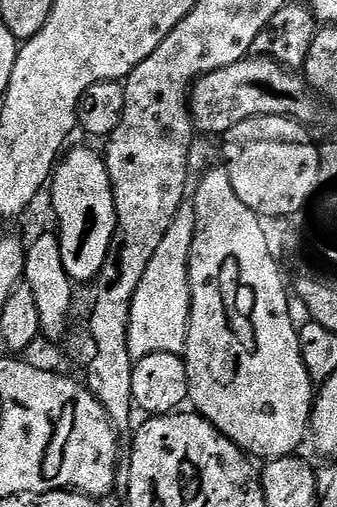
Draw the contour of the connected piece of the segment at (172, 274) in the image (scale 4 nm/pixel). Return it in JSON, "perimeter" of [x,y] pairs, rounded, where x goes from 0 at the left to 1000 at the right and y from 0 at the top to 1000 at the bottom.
{"perimeter":[[[567,402],[537,404],[504,456],[493,456],[386,606],[380,637],[380,692],[392,706],[412,708],[460,696],[543,698],[558,667],[558,631],[564,629],[564,558],[558,556],[558,505],[564,479],[576,471],[576,416]]]}

